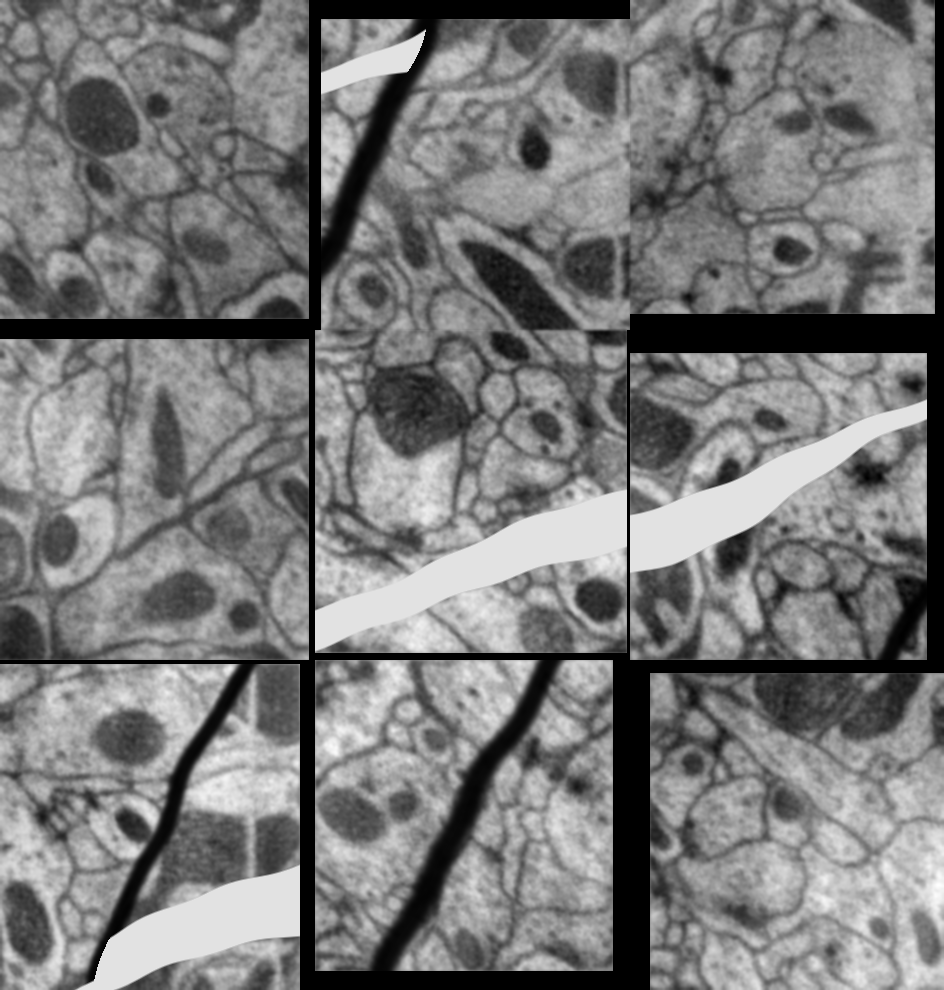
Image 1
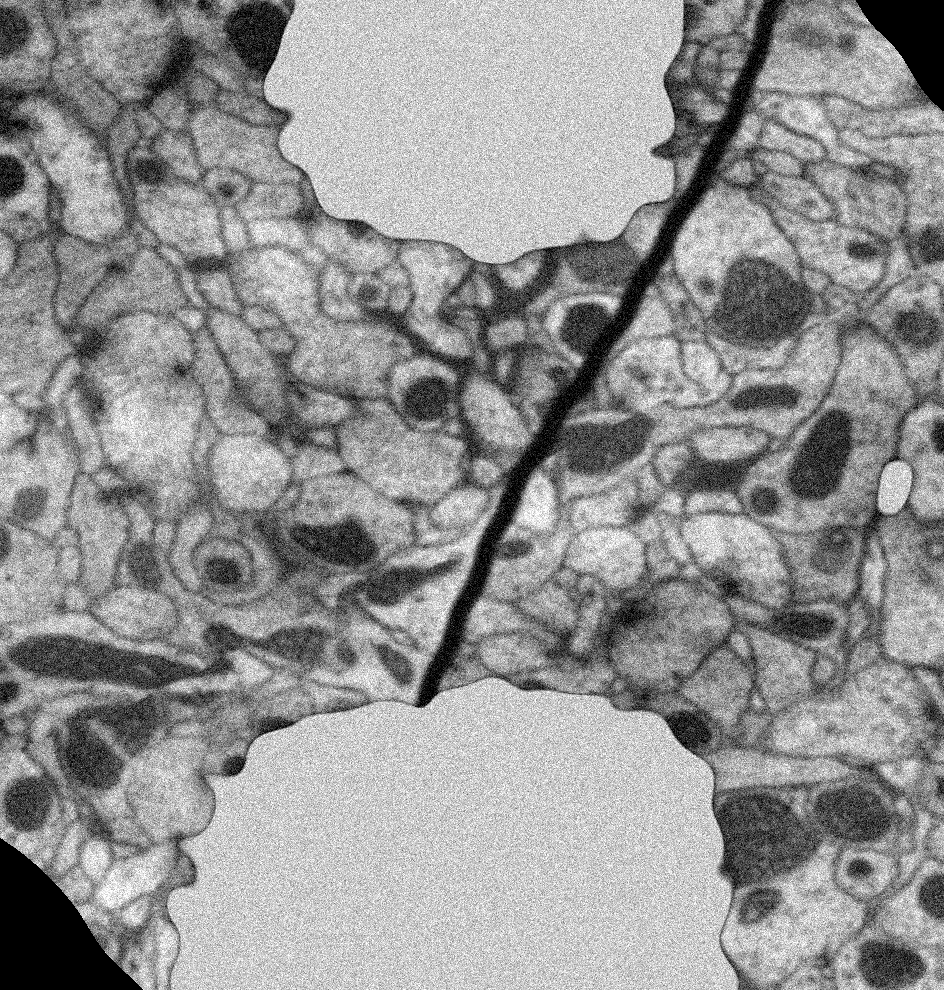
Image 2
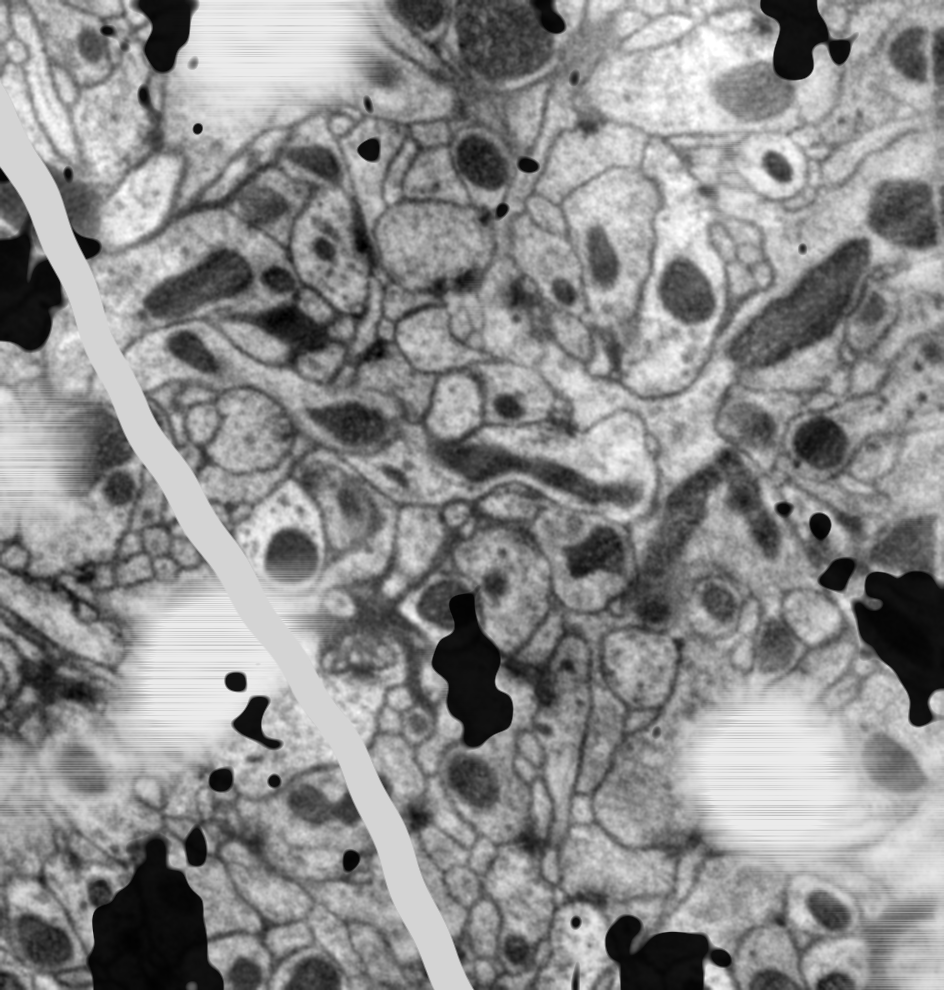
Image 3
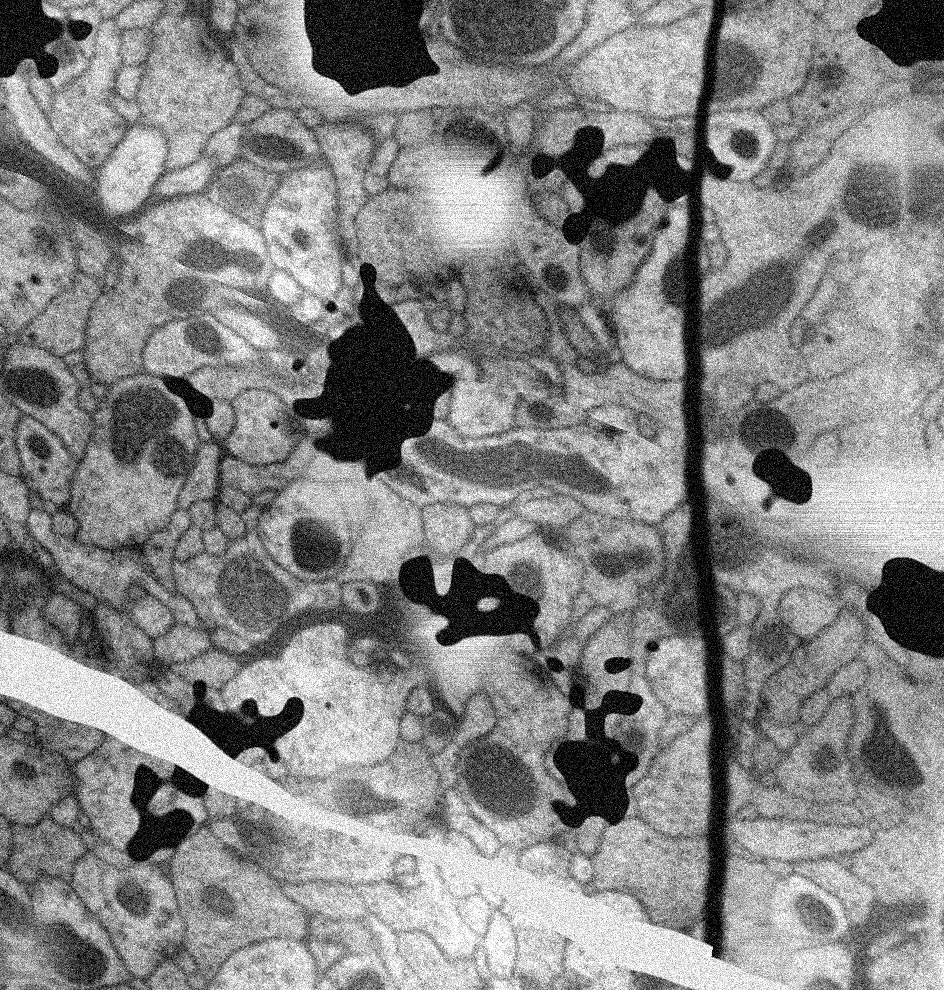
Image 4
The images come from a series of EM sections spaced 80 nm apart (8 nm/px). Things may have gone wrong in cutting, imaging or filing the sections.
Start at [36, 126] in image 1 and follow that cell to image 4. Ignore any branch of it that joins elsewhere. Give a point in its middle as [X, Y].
[47, 850]

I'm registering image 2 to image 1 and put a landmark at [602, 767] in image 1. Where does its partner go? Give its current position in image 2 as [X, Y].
[182, 401]

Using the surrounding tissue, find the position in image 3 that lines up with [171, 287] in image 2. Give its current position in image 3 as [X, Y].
[570, 844]

